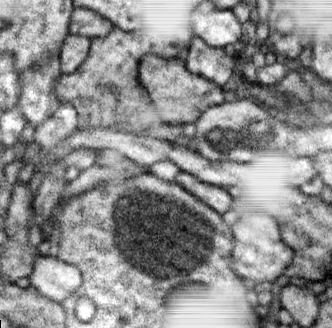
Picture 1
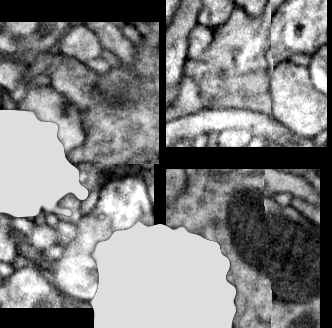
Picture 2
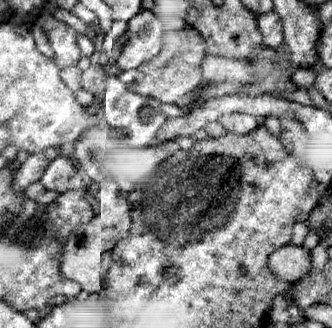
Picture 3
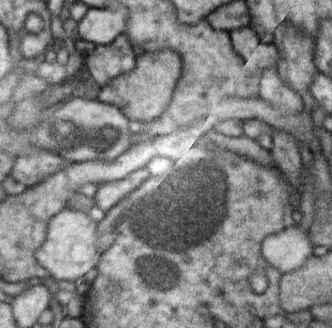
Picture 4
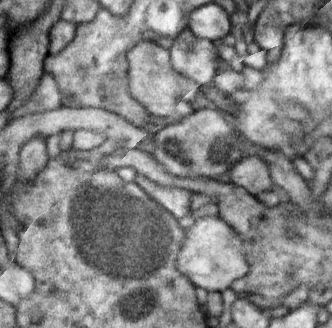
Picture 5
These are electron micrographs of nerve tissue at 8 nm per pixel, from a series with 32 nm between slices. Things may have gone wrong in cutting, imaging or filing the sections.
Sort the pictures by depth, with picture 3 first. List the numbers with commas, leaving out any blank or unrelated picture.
3, 2, 5, 4, 1

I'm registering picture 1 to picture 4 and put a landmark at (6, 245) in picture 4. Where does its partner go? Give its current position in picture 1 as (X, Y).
(321, 244)

